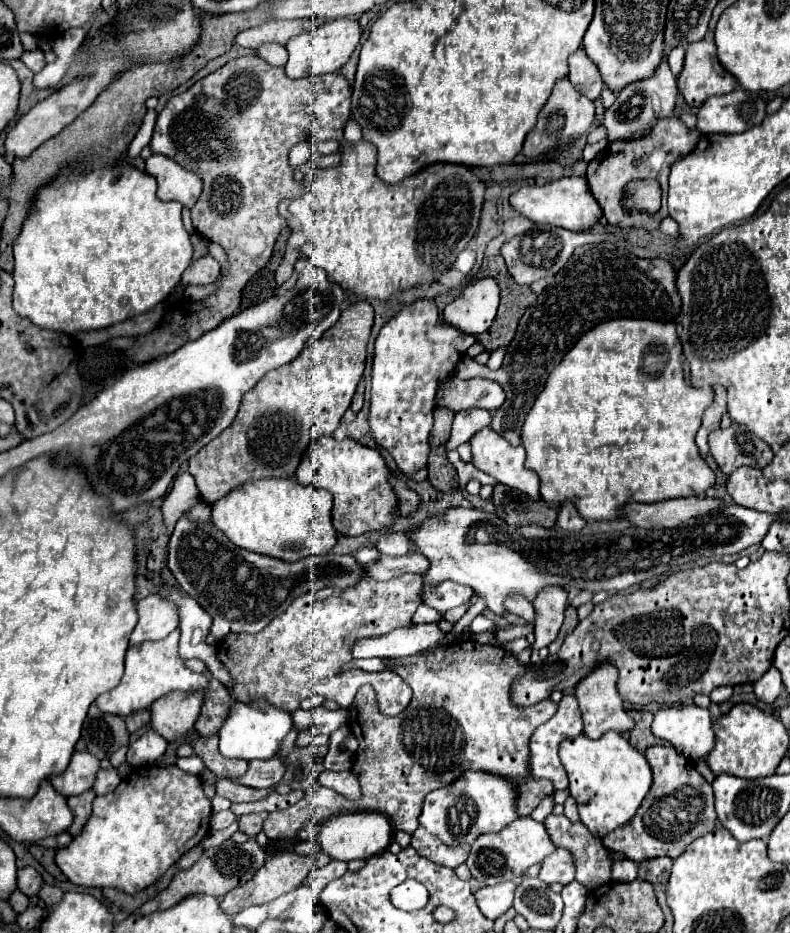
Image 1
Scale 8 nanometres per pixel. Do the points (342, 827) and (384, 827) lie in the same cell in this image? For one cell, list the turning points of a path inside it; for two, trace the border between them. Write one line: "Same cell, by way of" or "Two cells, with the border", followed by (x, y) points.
Same cell, by way of (363, 829)

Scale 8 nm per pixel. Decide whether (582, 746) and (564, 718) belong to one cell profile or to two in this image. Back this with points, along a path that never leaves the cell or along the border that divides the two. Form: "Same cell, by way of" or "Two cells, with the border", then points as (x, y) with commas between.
Two cells, with the border (568, 789), (568, 774), (566, 773), (565, 767), (562, 765), (558, 751), (560, 745), (565, 740), (577, 738), (577, 736), (580, 736), (583, 733)

